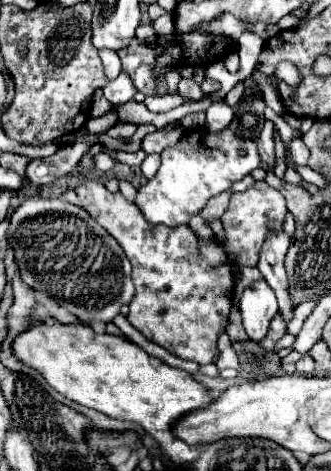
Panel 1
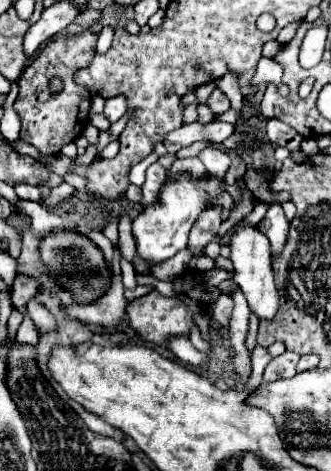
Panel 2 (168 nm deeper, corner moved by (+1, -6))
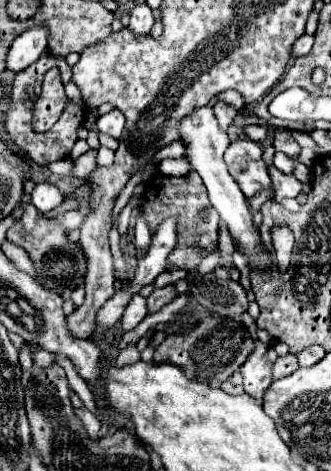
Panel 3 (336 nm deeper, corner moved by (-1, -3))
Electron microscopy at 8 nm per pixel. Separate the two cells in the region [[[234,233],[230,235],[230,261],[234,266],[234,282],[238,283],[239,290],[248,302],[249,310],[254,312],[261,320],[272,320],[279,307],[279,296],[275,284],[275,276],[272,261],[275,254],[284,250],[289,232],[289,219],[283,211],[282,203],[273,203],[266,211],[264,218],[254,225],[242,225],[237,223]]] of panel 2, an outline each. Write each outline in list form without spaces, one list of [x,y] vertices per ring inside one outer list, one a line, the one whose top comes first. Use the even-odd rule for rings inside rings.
[[[272,202],[264,218],[257,226],[268,237],[272,256],[284,250],[289,232],[289,219],[286,218],[282,203]]]
[[[237,223],[234,233],[230,235],[230,261],[234,266],[234,282],[238,283],[239,290],[248,302],[249,310],[254,312],[261,320],[272,320],[279,307],[279,296],[275,284],[275,276],[272,267],[274,256],[271,253],[269,239],[254,225],[242,225]]]

